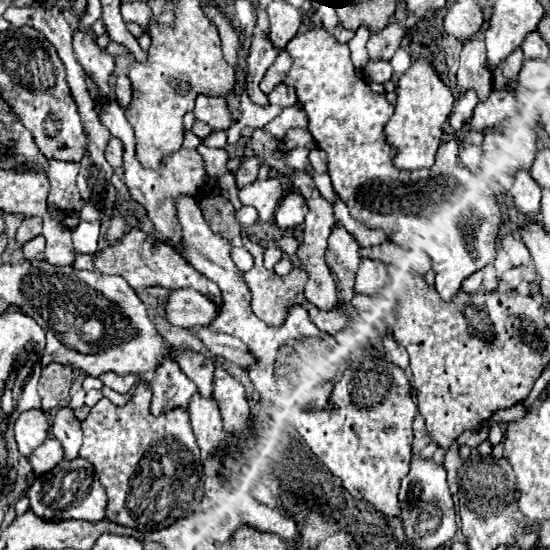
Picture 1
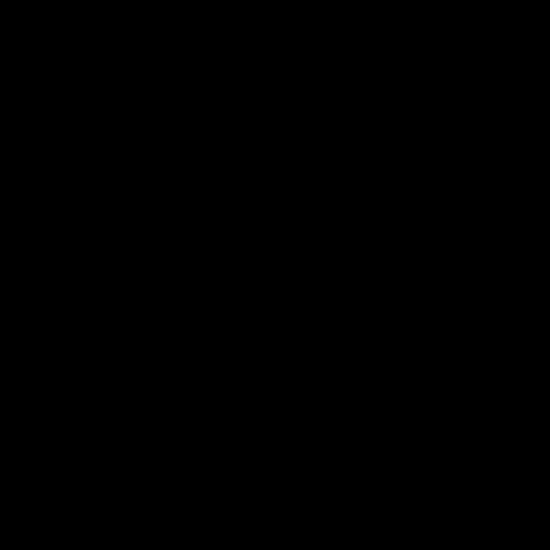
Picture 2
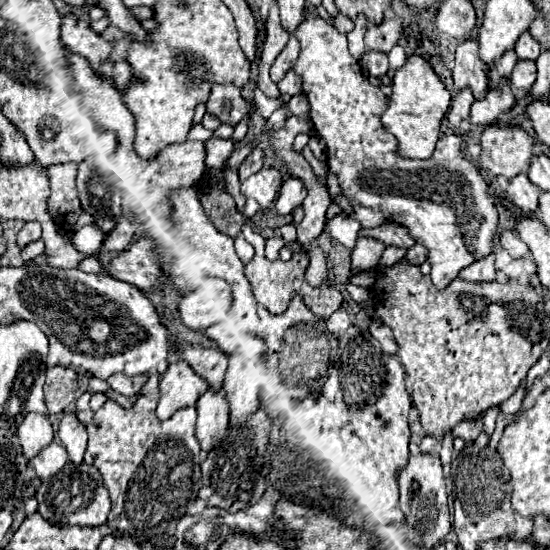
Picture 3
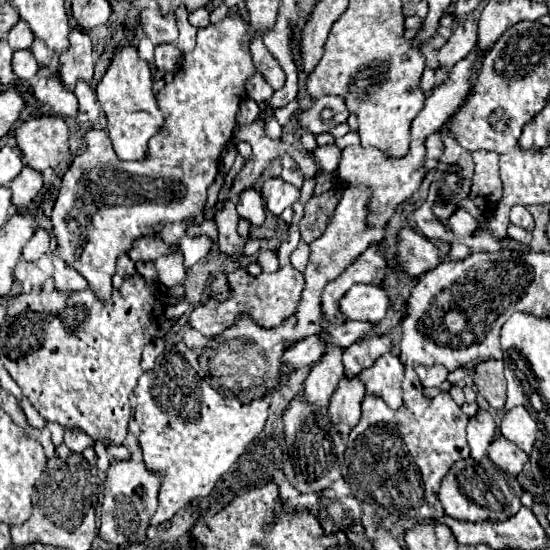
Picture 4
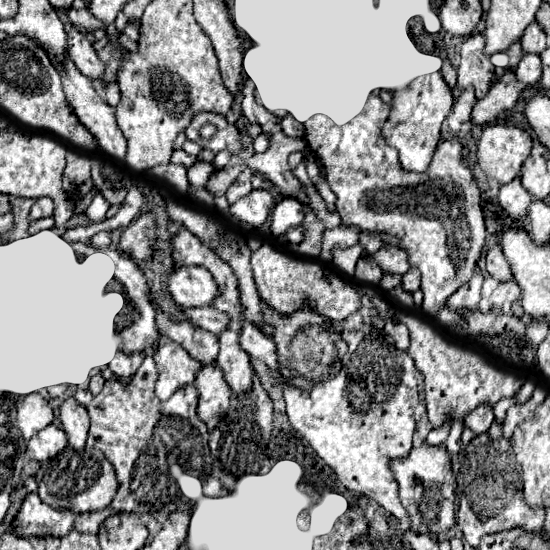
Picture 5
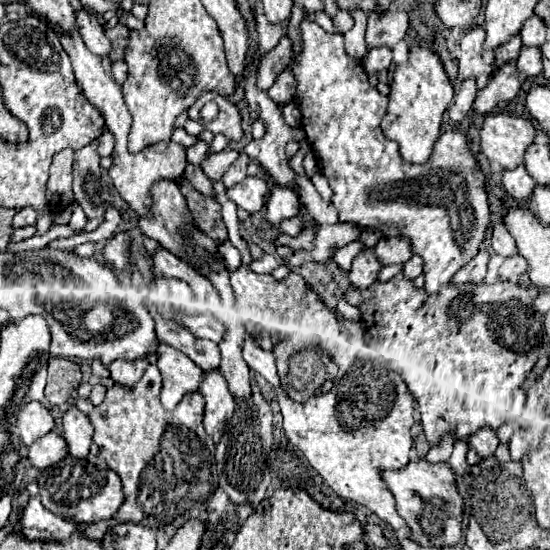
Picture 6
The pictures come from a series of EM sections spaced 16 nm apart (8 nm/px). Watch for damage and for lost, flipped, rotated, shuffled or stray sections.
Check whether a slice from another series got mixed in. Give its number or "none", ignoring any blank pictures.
none

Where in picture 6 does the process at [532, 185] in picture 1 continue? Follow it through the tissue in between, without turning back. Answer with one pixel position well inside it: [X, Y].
[521, 185]

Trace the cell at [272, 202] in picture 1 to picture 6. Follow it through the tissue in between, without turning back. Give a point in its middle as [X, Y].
[249, 196]

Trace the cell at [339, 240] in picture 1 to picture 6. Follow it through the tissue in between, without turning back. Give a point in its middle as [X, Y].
[343, 256]

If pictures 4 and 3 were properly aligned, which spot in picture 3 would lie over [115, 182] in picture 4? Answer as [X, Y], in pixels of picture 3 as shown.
[431, 180]

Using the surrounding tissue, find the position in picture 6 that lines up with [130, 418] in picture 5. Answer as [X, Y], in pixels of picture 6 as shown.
[136, 428]

